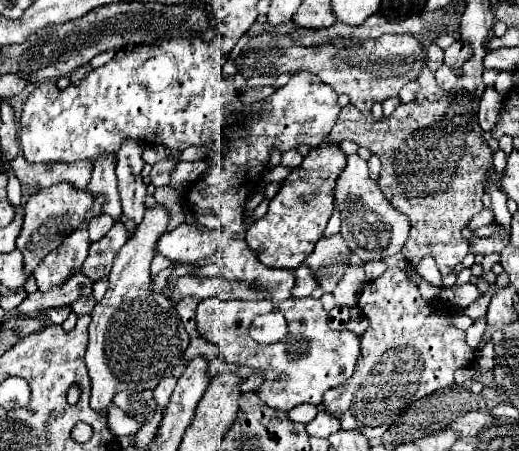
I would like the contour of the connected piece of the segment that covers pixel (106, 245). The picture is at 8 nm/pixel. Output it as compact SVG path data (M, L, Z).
M118 220L113 225L113 229L109 229L109 233L101 241L91 243L89 257L83 263L83 273L89 275L89 279L93 279L93 281L97 281L101 277L107 277L111 267L113 267L113 257L125 245L127 237L129 235L127 235L125 225Z

